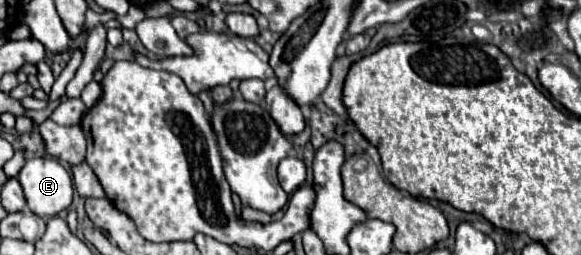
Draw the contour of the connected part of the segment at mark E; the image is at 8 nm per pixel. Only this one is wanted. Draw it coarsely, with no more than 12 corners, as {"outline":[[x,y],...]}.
{"outline":[[52,157],[18,173],[28,209],[54,217],[72,203],[72,177]]}

